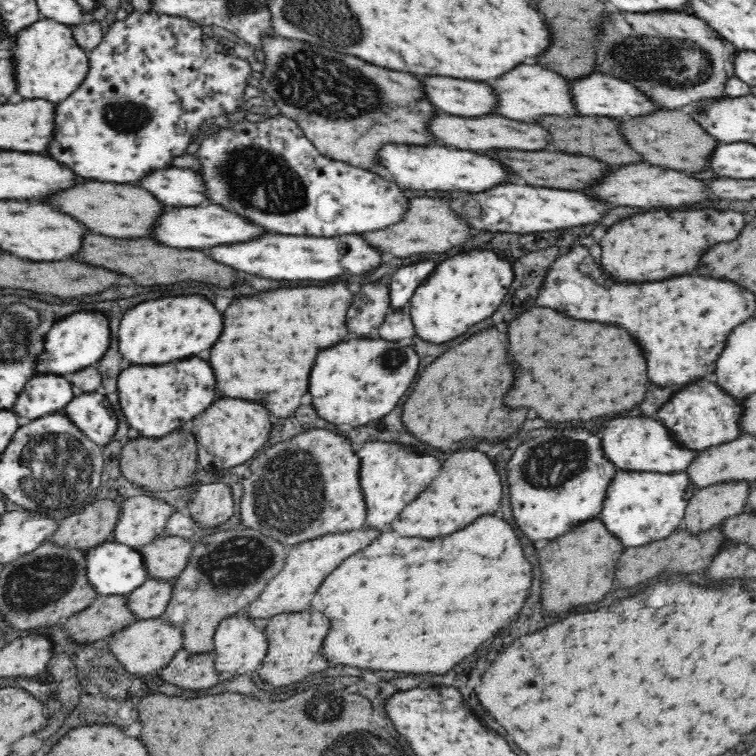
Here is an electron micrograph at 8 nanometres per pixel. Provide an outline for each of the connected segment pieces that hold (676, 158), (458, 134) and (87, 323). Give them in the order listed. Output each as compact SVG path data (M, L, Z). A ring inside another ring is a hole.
M680 110L658 112L656 116L636 118L636 122L630 118L626 120L626 136L632 148L636 148L650 164L674 170L686 170L686 172L708 170L712 166L712 156L720 144L716 137L710 136L704 130L699 121L692 120L688 114Z
M438 116L432 122L432 130L446 144L468 150L546 150L552 144L552 134L540 124L526 124L520 120L510 120L504 116L480 116L480 118L462 118L462 116Z
M92 312L72 314L56 322L44 334L44 348L40 356L36 356L36 374L58 374L58 376L74 374L100 360L104 348L108 348L108 340L110 340L110 330L102 314L92 314Z

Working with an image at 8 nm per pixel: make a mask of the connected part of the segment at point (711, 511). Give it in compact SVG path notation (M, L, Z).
M716 484L696 490L686 508L686 532L699 534L717 527L724 519L746 512L749 484Z

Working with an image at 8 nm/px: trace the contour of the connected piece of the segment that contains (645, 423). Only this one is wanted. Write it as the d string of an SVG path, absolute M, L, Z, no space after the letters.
M616 418L602 432L602 454L620 470L632 472L682 472L690 460L696 458L694 452L682 448L668 436L660 422L648 418Z

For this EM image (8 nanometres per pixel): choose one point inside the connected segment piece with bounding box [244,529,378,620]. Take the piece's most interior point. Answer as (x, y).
(291, 590)

